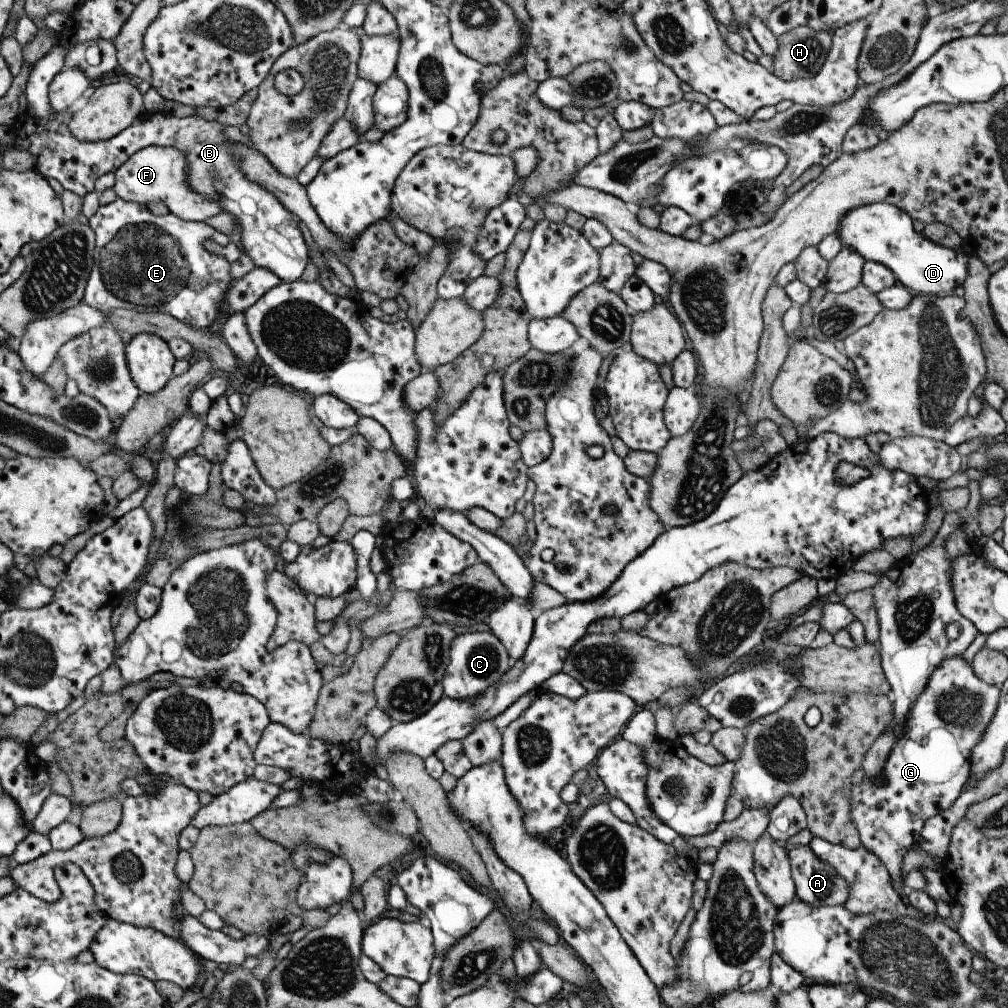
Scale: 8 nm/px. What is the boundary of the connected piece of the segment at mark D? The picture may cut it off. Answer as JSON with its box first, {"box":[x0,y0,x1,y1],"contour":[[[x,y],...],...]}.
{"box":[837,202,969,294],"contour":[[[880,202],[850,210],[846,218],[842,218],[837,236],[845,246],[858,252],[864,261],[878,262],[892,270],[897,281],[914,292],[951,294],[966,281],[969,257],[964,251],[945,248],[923,236],[910,214],[906,214],[898,206]]]}

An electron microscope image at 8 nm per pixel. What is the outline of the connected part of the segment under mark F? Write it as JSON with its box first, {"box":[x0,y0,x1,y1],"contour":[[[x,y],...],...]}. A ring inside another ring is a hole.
{"box":[114,145,222,222],"contour":[[[158,145],[148,146],[136,152],[136,154],[132,154],[114,172],[114,192],[123,200],[138,202],[144,204],[144,206],[147,206],[150,202],[164,202],[171,214],[184,221],[203,222],[212,218],[212,216],[216,216],[216,214],[222,213],[222,208],[218,206],[218,202],[190,190],[188,178],[186,178],[186,168],[188,168],[186,162],[188,160],[186,160],[184,154],[180,153],[180,150]]]}

